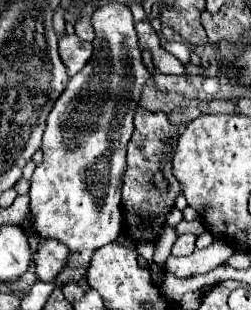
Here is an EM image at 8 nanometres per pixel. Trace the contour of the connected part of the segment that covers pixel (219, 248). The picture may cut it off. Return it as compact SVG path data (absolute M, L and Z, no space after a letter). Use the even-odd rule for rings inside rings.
M213 240L211 246L203 250L193 250L193 254L189 256L183 256L183 258L169 256L165 262L165 272L177 278L189 278L193 274L203 274L225 264L231 254L233 254L233 248L229 244Z

